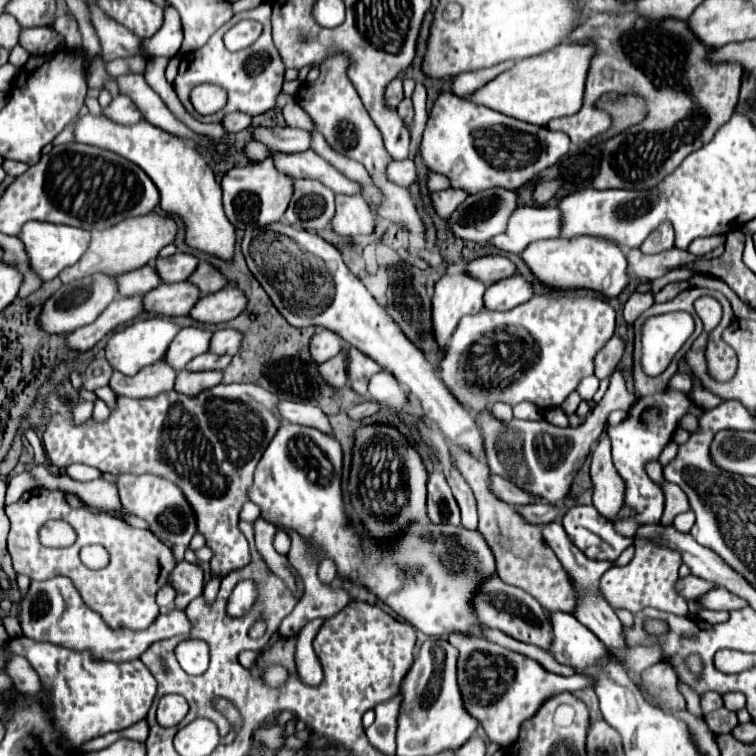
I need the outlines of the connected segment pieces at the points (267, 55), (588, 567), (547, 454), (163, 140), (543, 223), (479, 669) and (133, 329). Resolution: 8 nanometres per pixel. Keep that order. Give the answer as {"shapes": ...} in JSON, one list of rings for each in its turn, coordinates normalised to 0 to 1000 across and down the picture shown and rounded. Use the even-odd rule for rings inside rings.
{"shapes":[[[[347,4],[341,7],[339,12],[331,12],[331,15],[323,15],[323,17],[315,17],[310,20],[299,33],[294,33],[278,52],[275,57],[267,62],[267,65],[259,65],[257,70],[243,70],[241,73],[241,81],[238,81],[238,91],[235,91],[235,99],[230,104],[230,120],[233,126],[238,128],[241,139],[246,142],[246,147],[267,160],[267,163],[288,163],[299,149],[307,149],[307,147],[320,147],[320,149],[328,149],[328,152],[344,152],[344,149],[352,149],[357,144],[362,144],[365,139],[365,128],[368,123],[373,120],[373,110],[376,110],[376,83],[360,57],[360,46],[357,46],[357,7],[354,4]],[[320,25],[336,25],[336,28],[344,28],[349,33],[349,41],[347,46],[341,49],[341,54],[336,60],[331,60],[328,65],[323,67],[302,67],[296,62],[296,54],[294,54],[294,46],[307,36],[312,33],[315,28]],[[267,110],[280,110],[280,112],[288,112],[294,115],[299,123],[302,123],[302,134],[299,139],[275,152],[275,155],[267,155],[251,136],[251,120],[259,115],[259,112],[267,112]]],[[[725,692],[720,694],[720,716],[730,724],[730,729],[735,731],[735,737],[741,739],[741,745],[746,747],[746,753],[754,758],[754,771],[759,771],[759,784],[765,784],[765,806],[759,806],[759,816],[775,827],[802,856],[815,856],[815,858],[825,858],[828,848],[823,840],[823,824],[815,816],[812,806],[807,806],[807,800],[802,800],[802,795],[796,795],[796,790],[791,790],[791,769],[796,763],[799,755],[804,755],[810,750],[807,742],[783,742],[778,737],[772,737],[765,724],[751,713],[746,697],[741,692]]],[[[817,491],[817,493],[810,493],[807,512],[804,512],[802,522],[796,525],[796,530],[786,538],[783,549],[762,567],[757,567],[757,565],[743,567],[743,565],[728,562],[720,554],[717,557],[677,554],[675,560],[664,560],[664,557],[653,554],[648,549],[648,544],[643,541],[630,549],[630,557],[632,557],[640,583],[643,583],[643,604],[646,604],[648,623],[677,636],[680,642],[685,642],[704,657],[722,663],[728,668],[735,668],[751,655],[754,642],[757,642],[762,626],[767,623],[767,618],[772,615],[772,610],[783,594],[783,586],[791,583],[804,549],[815,541],[833,544],[833,536],[839,536],[839,530],[841,530],[841,522],[831,520],[831,515],[825,509],[825,499]]],[[[119,149],[106,155],[106,160],[101,163],[101,187],[151,200],[188,221],[212,253],[212,274],[222,284],[235,284],[241,290],[246,300],[246,324],[294,345],[307,345],[312,327],[312,306],[296,284],[294,253],[283,237],[278,218],[270,213],[270,208],[254,189],[233,179],[222,179],[220,173],[198,165],[190,157],[183,165],[156,165],[140,157],[138,152],[124,155]]],[[[685,274],[675,284],[669,308],[651,313],[646,321],[667,335],[690,335],[704,319],[733,316],[741,311],[738,274]]],[[[598,837],[595,851],[606,858],[606,909],[611,911],[611,925],[616,940],[635,954],[648,980],[664,989],[676,987],[685,976],[690,954],[701,951],[717,927],[741,914],[765,914],[780,909],[780,896],[757,893],[743,896],[722,888],[706,872],[667,858],[651,848]]],[[[190,419],[190,422],[180,422],[175,427],[169,427],[167,433],[156,435],[140,454],[140,475],[148,483],[148,488],[164,493],[164,496],[177,496],[183,493],[188,485],[196,485],[201,480],[209,480],[217,470],[217,464],[222,462],[225,451],[233,446],[233,440],[238,438],[235,430],[225,427],[217,419]]]]}

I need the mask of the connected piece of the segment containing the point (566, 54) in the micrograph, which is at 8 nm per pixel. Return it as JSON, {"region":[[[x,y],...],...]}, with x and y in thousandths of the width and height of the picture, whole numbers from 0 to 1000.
{"region":[[[743,57],[743,60],[733,62],[733,67],[728,65],[717,73],[706,73],[706,75],[683,81],[677,91],[661,97],[656,104],[651,104],[640,115],[630,118],[627,123],[614,126],[611,131],[627,134],[630,139],[640,139],[640,142],[667,149],[672,155],[722,168],[725,160],[730,160],[730,157],[759,152],[767,147],[775,97],[780,89],[780,78],[786,73],[788,73],[786,60]]]}

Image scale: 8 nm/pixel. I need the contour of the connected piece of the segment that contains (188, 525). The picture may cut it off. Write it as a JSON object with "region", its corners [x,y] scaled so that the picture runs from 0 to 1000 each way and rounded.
{"region":[[[159,628],[156,634],[156,652],[161,671],[172,676],[175,681],[190,687],[198,694],[198,702],[209,713],[220,713],[228,718],[228,731],[233,745],[243,739],[243,729],[249,726],[249,718],[254,708],[259,705],[259,684],[249,663],[243,660],[241,649],[222,634],[201,631],[201,628]]]}

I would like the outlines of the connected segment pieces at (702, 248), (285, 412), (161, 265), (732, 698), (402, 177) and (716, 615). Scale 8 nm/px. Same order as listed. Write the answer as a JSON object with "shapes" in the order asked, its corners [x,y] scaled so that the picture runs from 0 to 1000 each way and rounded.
{"shapes":[[[[952,311],[952,313],[937,313],[937,316],[921,316],[921,319],[913,324],[910,332],[926,340],[926,337],[934,337],[934,335],[939,335],[942,329],[958,324],[958,319],[960,319],[960,311]]],[[[370,530],[370,549],[384,557],[384,560],[394,560],[402,565],[413,565],[421,567],[431,575],[439,575],[439,565],[434,552],[415,536],[405,536],[405,533],[386,533],[386,530]]],[[[230,335],[228,340],[209,340],[204,345],[204,356],[209,356],[209,366],[214,366],[214,374],[235,374],[246,372],[251,361],[259,356],[262,345],[259,340],[249,335]]],[[[963,917],[963,919],[958,919],[958,935],[974,943],[987,935],[987,922],[981,917]]],[[[537,210],[537,213],[516,213],[516,218],[511,221],[511,237],[516,237],[521,245],[529,247],[540,247],[550,239],[550,218],[548,213]]],[[[929,806],[923,810],[923,816],[929,821],[937,821],[937,824],[955,824],[955,821],[963,821],[966,811],[963,808],[939,808],[935,806]]]]}

